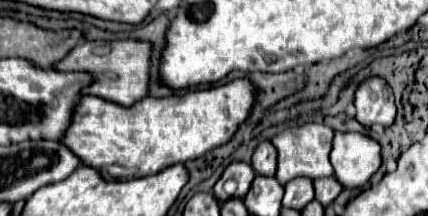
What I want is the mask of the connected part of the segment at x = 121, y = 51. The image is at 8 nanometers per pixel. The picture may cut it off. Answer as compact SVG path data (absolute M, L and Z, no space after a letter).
M87 41L79 43L67 53L65 59L61 59L53 69L57 71L83 71L93 73L93 85L85 87L85 95L97 95L105 101L129 107L135 101L143 99L147 95L147 81L149 81L149 53L151 45L143 41Z

